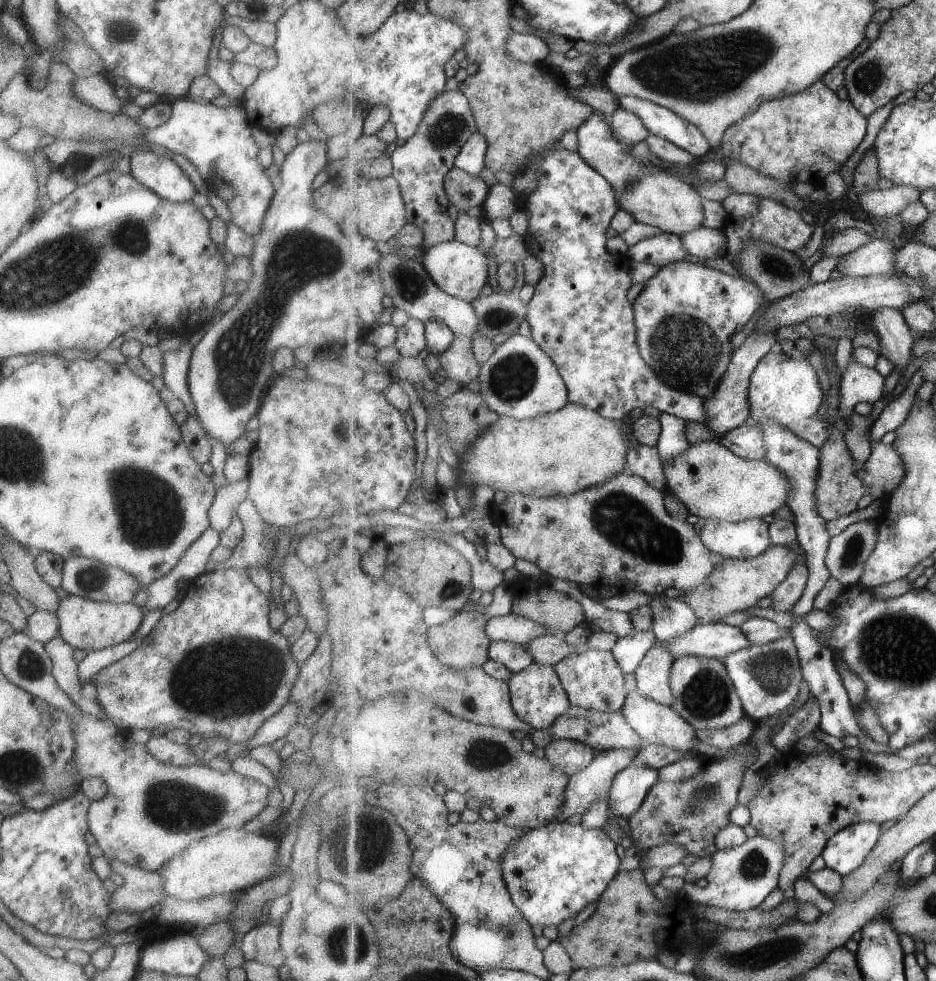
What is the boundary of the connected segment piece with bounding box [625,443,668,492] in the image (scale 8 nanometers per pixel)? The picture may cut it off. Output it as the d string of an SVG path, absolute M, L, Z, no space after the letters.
M639 443L636 450L628 453L625 472L629 470L629 474L640 476L651 486L665 492L668 482L664 473L664 465L657 447Z

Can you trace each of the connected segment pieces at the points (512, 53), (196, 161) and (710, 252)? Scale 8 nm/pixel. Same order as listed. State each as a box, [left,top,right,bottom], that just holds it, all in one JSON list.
[[506,32,551,64],[144,96,275,235],[682,226,729,260]]

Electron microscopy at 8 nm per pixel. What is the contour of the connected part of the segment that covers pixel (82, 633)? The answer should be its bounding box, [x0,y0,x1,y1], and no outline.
[54,595,143,653]

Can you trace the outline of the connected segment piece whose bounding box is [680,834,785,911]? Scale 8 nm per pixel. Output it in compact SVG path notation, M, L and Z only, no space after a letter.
M757 834L741 846L718 849L712 859L712 867L705 876L708 885L699 889L687 887L680 892L680 897L693 904L701 903L728 911L748 911L758 907L779 887L785 853L784 847L778 842Z

